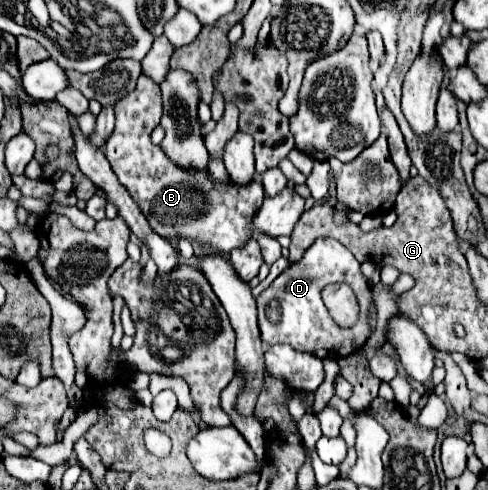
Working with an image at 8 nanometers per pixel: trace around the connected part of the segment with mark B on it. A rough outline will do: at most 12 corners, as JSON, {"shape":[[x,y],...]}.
{"shape":[[140,75],[104,147],[160,237],[226,255],[250,239],[258,179],[220,183],[150,141],[160,87]]}

